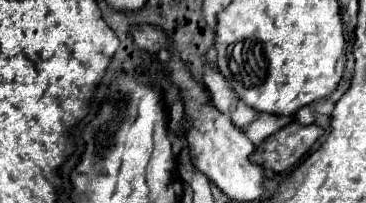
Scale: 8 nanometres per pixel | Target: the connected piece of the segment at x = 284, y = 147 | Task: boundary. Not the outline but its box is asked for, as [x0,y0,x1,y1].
[252,121,322,173]

